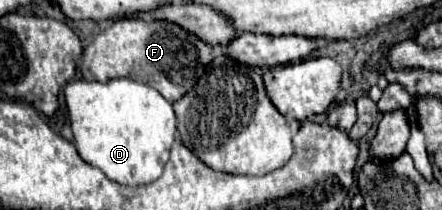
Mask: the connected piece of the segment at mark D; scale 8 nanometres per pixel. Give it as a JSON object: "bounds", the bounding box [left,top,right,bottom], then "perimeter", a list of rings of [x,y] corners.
{"bounds":[63,78,177,186],"perimeter":[[[129,78],[105,84],[71,80],[63,94],[75,134],[75,148],[85,162],[101,168],[109,180],[125,186],[149,184],[161,176],[177,126],[171,102],[155,88]]]}

